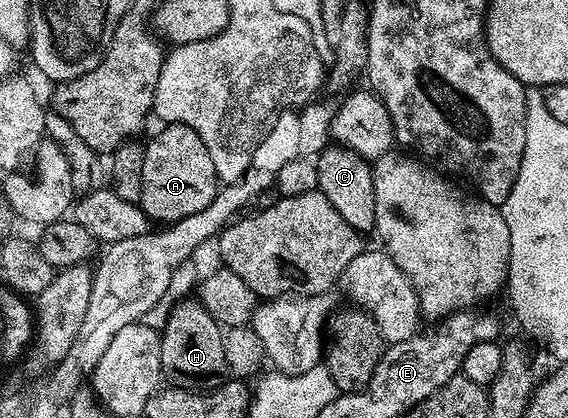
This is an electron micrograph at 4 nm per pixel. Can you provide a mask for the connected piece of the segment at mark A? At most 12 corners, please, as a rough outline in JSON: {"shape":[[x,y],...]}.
{"shape":[[192,127],[145,142],[140,204],[173,223],[208,207],[220,182]]}

